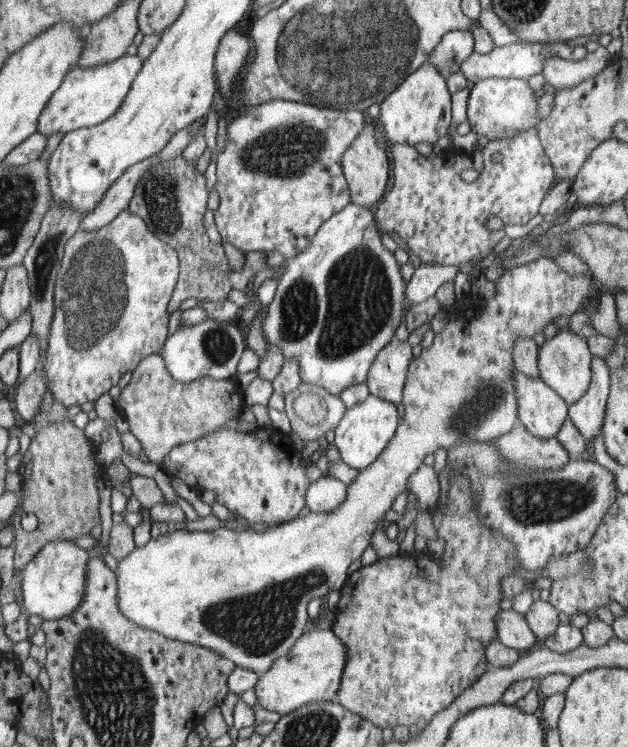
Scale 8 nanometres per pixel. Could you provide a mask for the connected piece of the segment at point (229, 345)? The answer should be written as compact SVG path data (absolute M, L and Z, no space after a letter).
M208 318L194 325L179 327L166 340L166 347L159 352L166 362L172 376L183 383L196 379L211 377L214 380L226 380L236 374L236 364L244 350L244 334L240 326L233 322L218 322L218 319Z

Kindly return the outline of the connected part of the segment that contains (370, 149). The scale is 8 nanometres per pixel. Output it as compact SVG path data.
M368 120L362 128L358 138L350 144L343 160L345 179L349 184L350 203L368 208L374 206L378 200L383 200L388 180L390 180L390 162L384 150L377 144L374 121Z

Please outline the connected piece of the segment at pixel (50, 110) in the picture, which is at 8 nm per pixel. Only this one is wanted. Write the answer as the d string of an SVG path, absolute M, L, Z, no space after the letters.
M126 55L101 66L88 68L75 66L70 69L64 82L41 113L37 132L50 137L54 132L66 134L79 128L90 128L104 123L121 108L134 79L141 71L143 62L142 57L138 55Z

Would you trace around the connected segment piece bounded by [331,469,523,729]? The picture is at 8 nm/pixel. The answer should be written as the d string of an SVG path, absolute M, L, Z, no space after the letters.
M458 469L450 471L450 487L448 487L448 495L446 495L446 507L440 511L433 513L434 528L436 528L436 536L438 540L444 540L444 553L440 558L435 558L429 552L417 554L406 553L397 556L390 556L388 559L378 559L374 564L360 567L350 575L350 584L344 584L339 589L341 599L334 608L335 620L331 630L334 635L345 645L348 660L345 660L344 675L341 677L341 685L334 697L337 704L348 709L349 712L357 713L360 717L372 721L373 724L380 728L394 729L398 726L417 726L423 729L426 724L434 720L434 716L438 716L446 708L449 708L460 695L466 690L473 687L477 683L478 678L486 672L486 656L484 656L484 644L488 640L492 640L496 636L496 616L500 612L500 602L504 598L502 593L502 578L513 576L514 568L523 568L518 561L518 553L516 547L498 531L482 525L478 511L474 509L474 501L472 501L472 483L470 479L466 479Z

